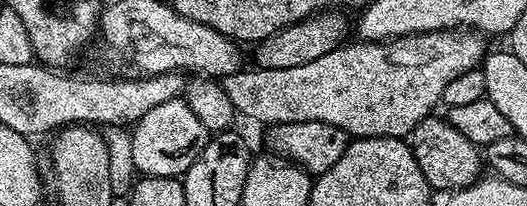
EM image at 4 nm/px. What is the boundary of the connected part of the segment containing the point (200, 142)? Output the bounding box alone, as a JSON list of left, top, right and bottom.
[131,98,211,177]

